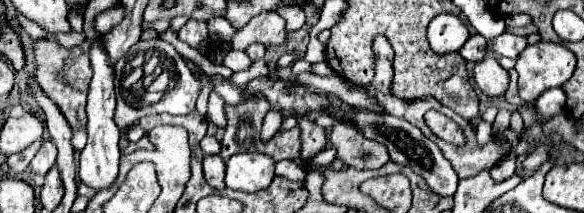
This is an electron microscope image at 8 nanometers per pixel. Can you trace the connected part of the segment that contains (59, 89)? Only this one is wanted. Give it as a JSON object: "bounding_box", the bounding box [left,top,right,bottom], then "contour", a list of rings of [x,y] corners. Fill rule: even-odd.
{"bounding_box":[33,21,99,127],"contour":[[[89,21],[85,23],[85,35],[89,39],[85,39],[83,47],[77,47],[73,53],[61,49],[57,45],[55,37],[33,41],[33,53],[35,53],[35,65],[37,65],[37,71],[35,71],[37,83],[41,85],[45,95],[57,103],[57,107],[61,109],[61,113],[65,115],[65,119],[69,121],[71,127],[83,127],[85,125],[85,101],[87,101],[87,87],[89,87],[89,79],[91,79],[87,49],[89,49],[89,43],[99,37],[99,33],[93,31]]]}

